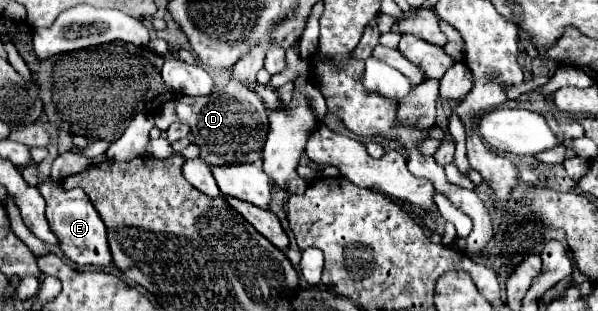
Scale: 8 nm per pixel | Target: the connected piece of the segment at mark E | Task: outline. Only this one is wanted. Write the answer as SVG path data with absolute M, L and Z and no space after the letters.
M44 179L38 185L38 191L46 199L46 217L48 217L50 229L60 239L62 253L78 265L98 265L98 267L112 265L112 255L110 255L110 247L106 241L104 221L96 213L96 209L90 205L88 195L82 189L66 191L60 183L56 183L52 179Z

